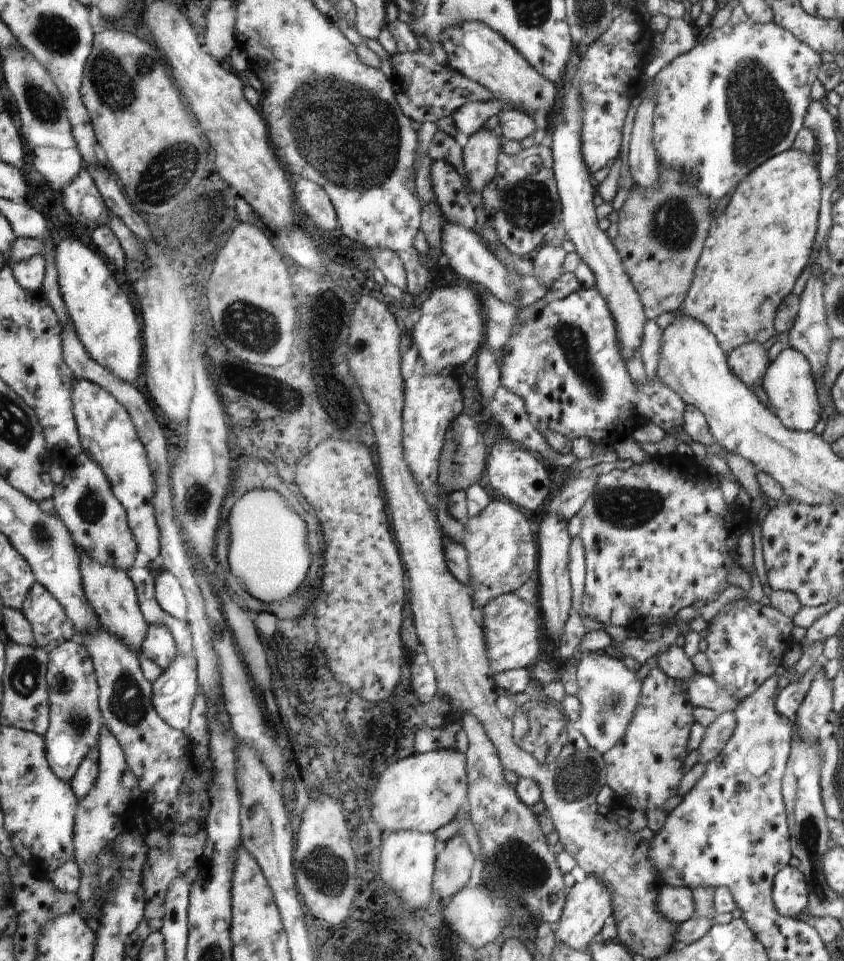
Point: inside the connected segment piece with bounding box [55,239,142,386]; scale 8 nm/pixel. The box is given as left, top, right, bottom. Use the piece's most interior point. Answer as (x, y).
(103, 318)

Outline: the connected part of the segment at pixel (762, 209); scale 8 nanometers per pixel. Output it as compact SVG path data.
M792 148L770 157L740 180L726 209L711 220L709 235L696 263L692 284L679 312L682 316L688 315L705 324L724 354L749 342L762 345L776 335L776 311L810 262L815 242L823 186L817 160L816 153L807 155Z

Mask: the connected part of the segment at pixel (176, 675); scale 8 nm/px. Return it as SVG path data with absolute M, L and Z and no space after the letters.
M176 654L174 662L154 684L154 705L158 716L173 729L186 731L189 726L197 681L195 656Z

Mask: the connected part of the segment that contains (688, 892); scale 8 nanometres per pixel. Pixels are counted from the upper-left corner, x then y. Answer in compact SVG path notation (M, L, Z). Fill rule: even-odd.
M662 886L657 896L657 907L667 921L677 925L686 922L692 918L695 909L692 889Z

